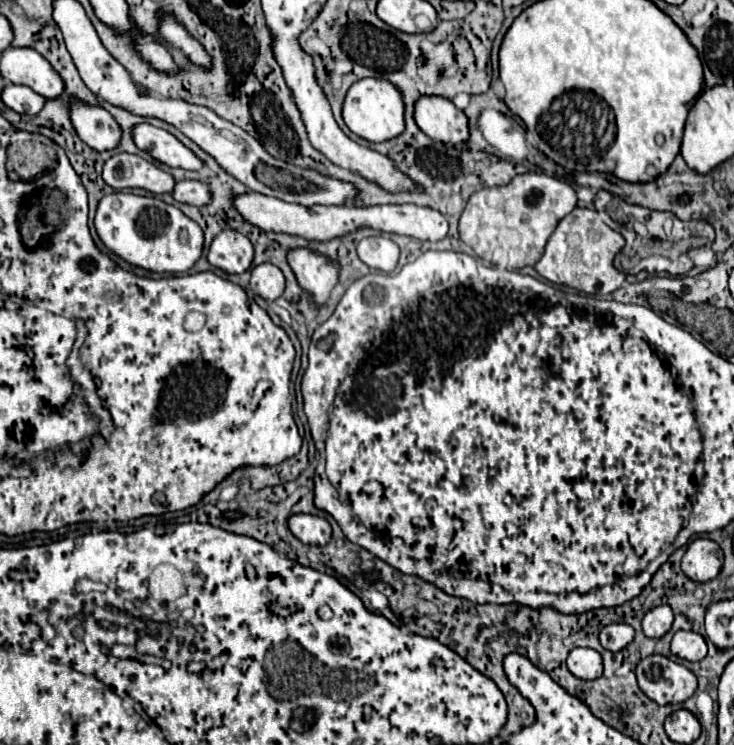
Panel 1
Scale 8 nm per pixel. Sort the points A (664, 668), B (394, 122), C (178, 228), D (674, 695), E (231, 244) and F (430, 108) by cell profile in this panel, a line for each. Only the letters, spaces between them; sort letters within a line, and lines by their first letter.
A D
B
C
E
F

